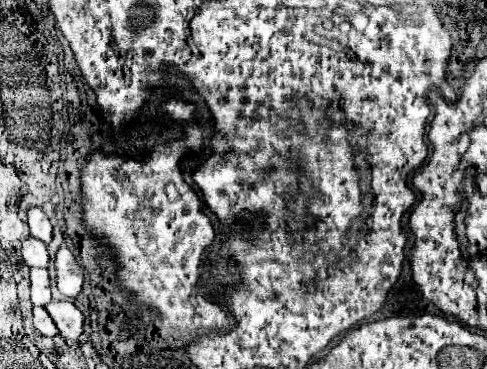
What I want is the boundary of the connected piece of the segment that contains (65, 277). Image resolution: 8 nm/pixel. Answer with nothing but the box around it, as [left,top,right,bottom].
[56,247,84,299]

